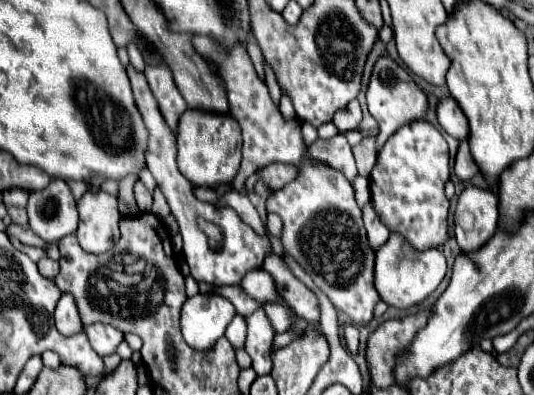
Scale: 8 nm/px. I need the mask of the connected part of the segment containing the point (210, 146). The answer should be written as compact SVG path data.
M185 110L179 118L179 128L177 128L177 164L179 170L191 178L195 186L217 186L221 182L233 182L241 162L241 134L239 134L239 122L227 114L199 114L199 110Z

